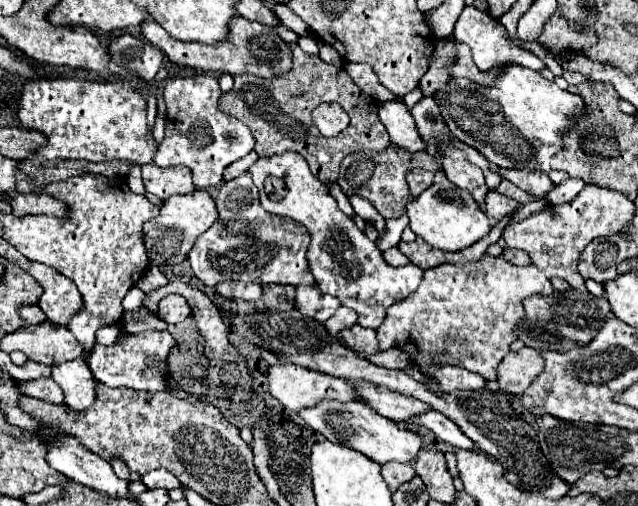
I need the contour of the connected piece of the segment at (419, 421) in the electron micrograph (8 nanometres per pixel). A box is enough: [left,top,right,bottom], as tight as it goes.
[408,409,474,449]

